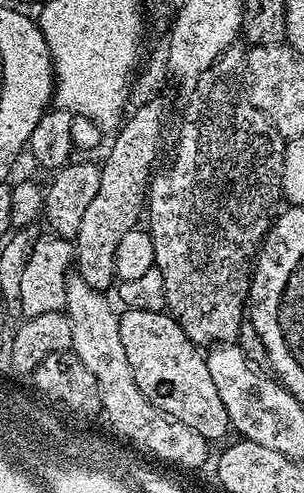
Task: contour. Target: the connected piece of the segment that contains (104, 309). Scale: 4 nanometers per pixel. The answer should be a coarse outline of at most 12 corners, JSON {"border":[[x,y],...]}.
{"border":[[67,276],[72,346],[98,377],[114,426],[194,468],[206,437],[133,385],[119,314]]}

